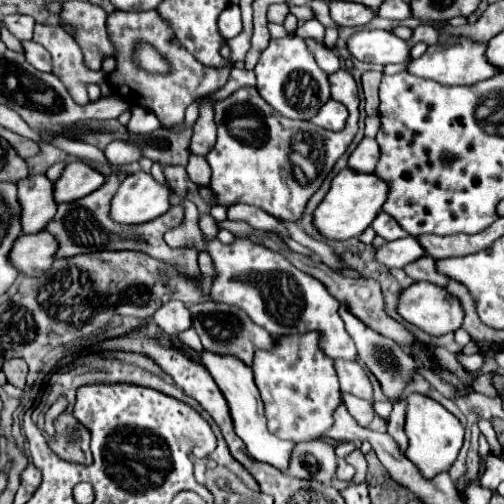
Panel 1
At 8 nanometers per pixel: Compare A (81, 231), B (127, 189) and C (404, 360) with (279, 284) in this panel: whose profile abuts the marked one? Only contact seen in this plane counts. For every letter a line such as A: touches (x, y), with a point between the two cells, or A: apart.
A: touches (177, 226)
B: touches (168, 199)
C: touches (348, 333)

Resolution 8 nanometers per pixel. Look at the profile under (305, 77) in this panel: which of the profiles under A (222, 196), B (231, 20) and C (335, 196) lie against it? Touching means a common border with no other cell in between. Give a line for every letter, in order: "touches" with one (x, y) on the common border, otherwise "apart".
A: touches (277, 110)
B: apart
C: apart

